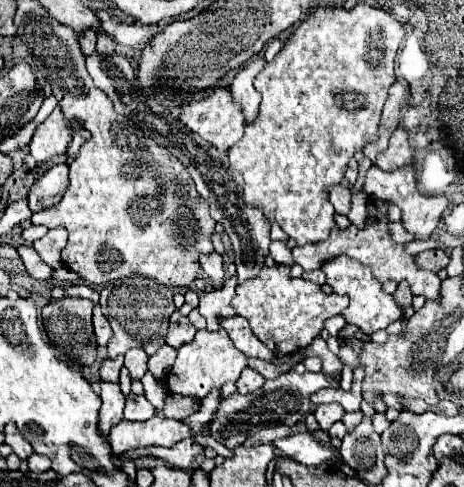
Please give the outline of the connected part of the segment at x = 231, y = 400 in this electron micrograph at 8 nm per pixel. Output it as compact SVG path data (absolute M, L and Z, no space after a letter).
M287 372L277 376L275 380L267 380L259 390L255 390L253 394L231 394L229 398L221 400L217 414L213 418L213 426L211 426L211 436L219 442L223 442L227 448L237 448L239 444L243 444L249 436L257 434L263 428L269 426L277 426L277 424L285 424L285 426L293 426L295 422L303 420L303 416L307 412L313 412L313 404L309 402L309 396L321 388L327 388L329 382L325 380L325 376L321 372L313 374L313 372L305 372L305 374L297 374L297 372Z

